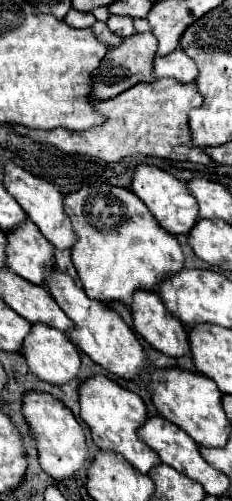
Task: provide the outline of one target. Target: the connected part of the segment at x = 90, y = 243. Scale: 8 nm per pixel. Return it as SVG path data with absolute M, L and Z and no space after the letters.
M102 185L98 189L82 187L64 197L64 213L72 221L74 231L78 233L78 243L72 247L72 263L78 271L78 279L88 297L98 299L102 303L120 301L124 305L132 303L132 295L136 289L156 291L164 277L178 273L184 267L182 247L174 235L166 233L150 215L148 207L124 187Z

